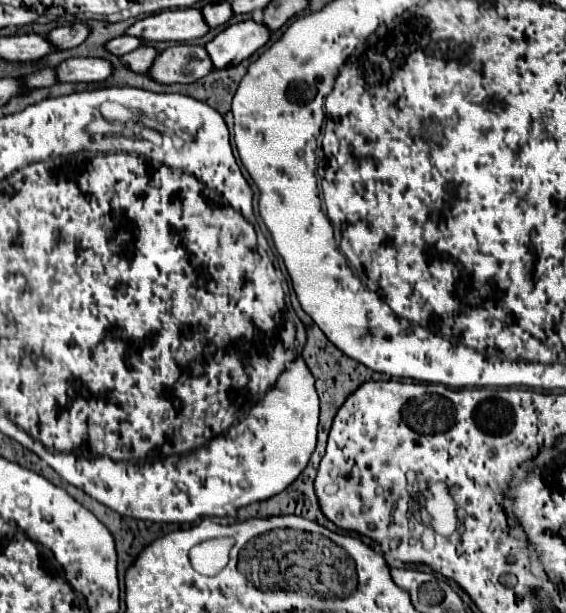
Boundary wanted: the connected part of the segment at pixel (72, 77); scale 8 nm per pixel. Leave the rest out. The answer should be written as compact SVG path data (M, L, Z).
M68 58L54 72L56 82L102 82L112 74L112 64L100 58Z

